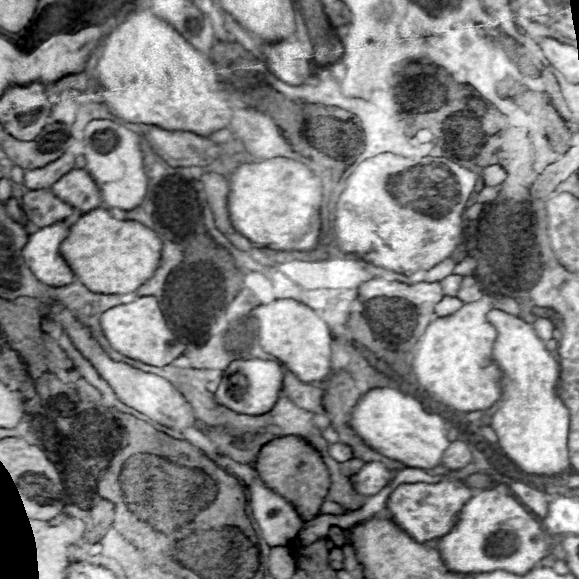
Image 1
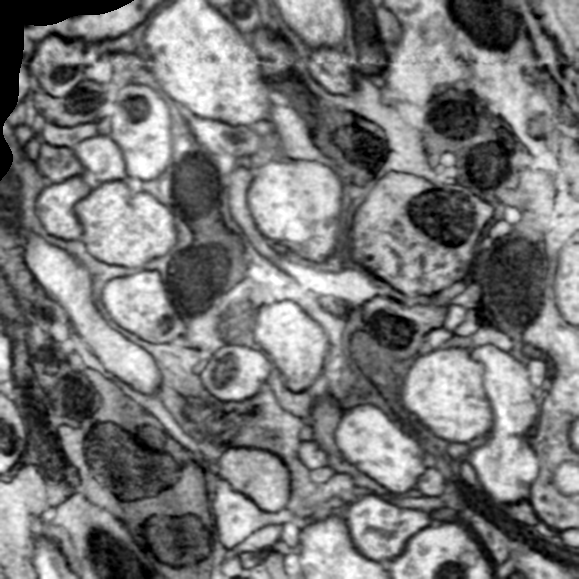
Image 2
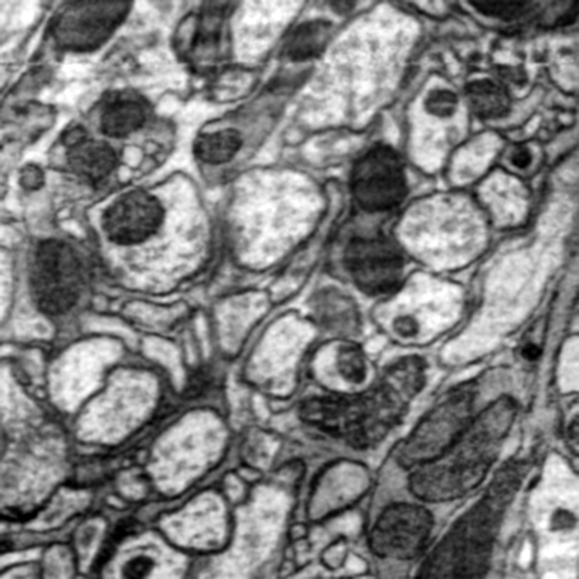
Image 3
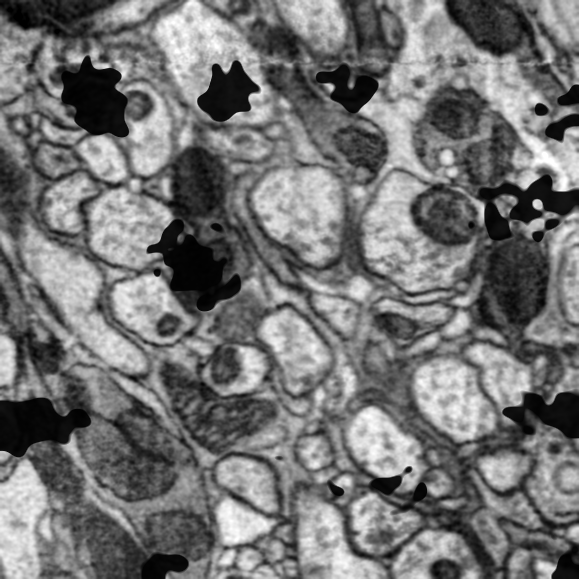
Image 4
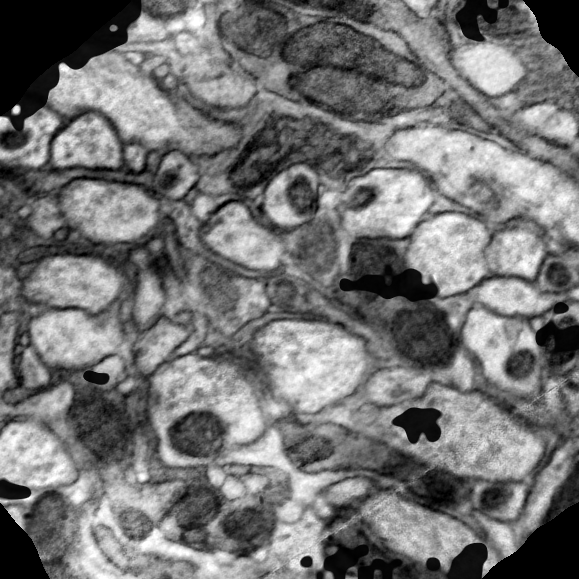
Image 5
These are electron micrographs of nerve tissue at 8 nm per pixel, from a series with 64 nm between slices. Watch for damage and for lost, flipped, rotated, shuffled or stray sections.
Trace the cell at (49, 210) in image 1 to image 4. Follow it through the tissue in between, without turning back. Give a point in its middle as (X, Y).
(52, 161)

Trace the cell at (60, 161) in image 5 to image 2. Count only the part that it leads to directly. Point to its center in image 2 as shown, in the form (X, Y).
(378, 530)

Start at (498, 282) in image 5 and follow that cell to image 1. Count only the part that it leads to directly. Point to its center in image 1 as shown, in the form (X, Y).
(77, 188)

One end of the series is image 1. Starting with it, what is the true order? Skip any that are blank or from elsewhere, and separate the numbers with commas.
1, 2, 4, 3, 5

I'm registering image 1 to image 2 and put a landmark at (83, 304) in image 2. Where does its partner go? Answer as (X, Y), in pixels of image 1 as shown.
(89, 340)

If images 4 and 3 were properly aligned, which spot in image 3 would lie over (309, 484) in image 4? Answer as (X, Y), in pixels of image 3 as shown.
(269, 484)

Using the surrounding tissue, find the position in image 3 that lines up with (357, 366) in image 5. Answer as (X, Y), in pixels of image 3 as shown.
(303, 189)

